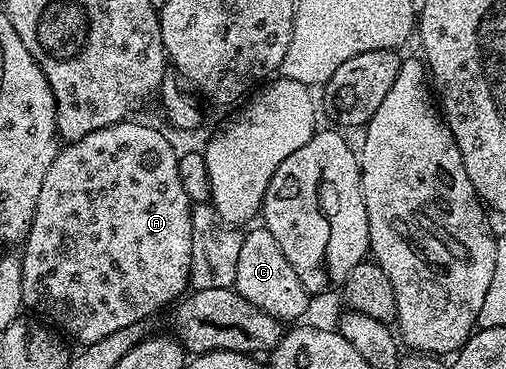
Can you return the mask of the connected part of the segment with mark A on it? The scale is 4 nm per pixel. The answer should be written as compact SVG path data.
M127 119L100 127L100 131L92 131L92 135L84 135L84 139L63 144L58 150L52 167L48 167L48 175L44 175L44 184L40 186L40 199L36 199L36 211L30 224L30 230L24 242L26 250L20 253L22 263L22 304L27 310L35 309L35 314L43 313L55 321L59 330L71 333L82 345L91 345L104 335L112 335L112 331L120 331L120 327L132 327L132 323L146 321L153 313L162 308L173 306L191 288L190 272L192 271L192 202L184 191L184 183L180 183L179 154L174 153L170 141L158 129L150 125L141 125L135 119Z

